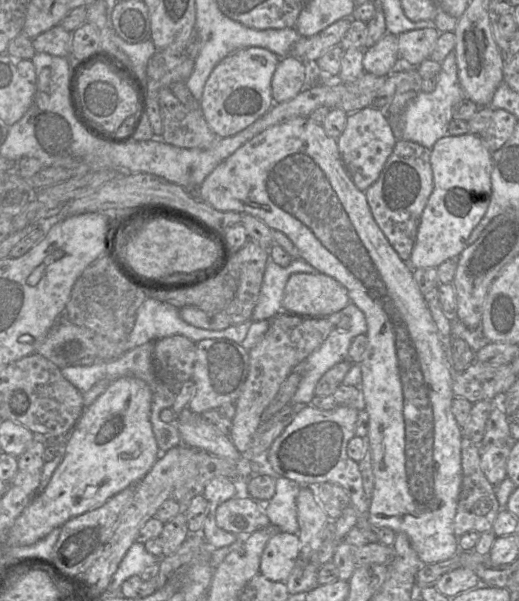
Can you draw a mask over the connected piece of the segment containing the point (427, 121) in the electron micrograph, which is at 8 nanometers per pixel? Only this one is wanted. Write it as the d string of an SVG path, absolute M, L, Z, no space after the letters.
M450 52L441 62L441 71L434 91L419 92L398 116L389 117L397 139L413 141L431 149L434 144L445 135L448 135L449 123L452 118L452 107L464 97L458 80L458 69L455 52Z

